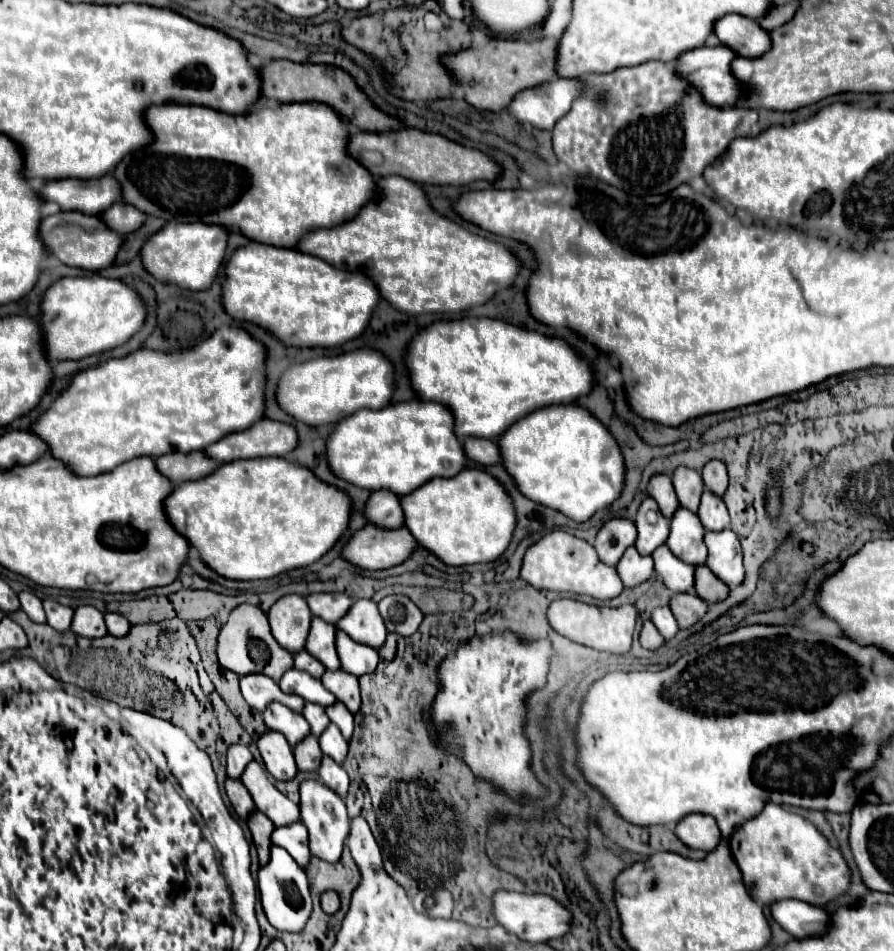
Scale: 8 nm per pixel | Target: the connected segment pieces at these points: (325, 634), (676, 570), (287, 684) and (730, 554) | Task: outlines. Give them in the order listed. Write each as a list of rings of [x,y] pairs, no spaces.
[[[320,617],[312,619],[310,635],[306,641],[306,651],[318,657],[318,661],[322,661],[322,665],[330,671],[340,669],[340,659],[334,647],[334,635],[336,635],[336,627],[332,623],[322,621]]]
[[[660,545],[652,557],[656,575],[672,593],[688,593],[694,587],[694,567],[680,561],[666,545]]]
[[[298,669],[286,671],[280,679],[280,689],[284,693],[296,693],[304,697],[304,701],[312,701],[322,707],[336,703],[336,697],[328,689],[324,689],[324,685],[318,679],[310,677],[306,671],[298,671]]]
[[[724,529],[718,533],[710,531],[704,535],[704,541],[708,547],[706,565],[712,569],[712,573],[728,587],[740,585],[744,581],[744,555],[740,549],[740,541],[732,533],[732,529]]]

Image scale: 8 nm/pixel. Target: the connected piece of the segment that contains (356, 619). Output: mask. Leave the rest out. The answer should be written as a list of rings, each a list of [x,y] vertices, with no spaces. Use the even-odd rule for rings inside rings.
[[[358,599],[348,613],[338,621],[338,629],[344,629],[354,641],[378,649],[386,641],[386,627],[378,607],[370,599]]]

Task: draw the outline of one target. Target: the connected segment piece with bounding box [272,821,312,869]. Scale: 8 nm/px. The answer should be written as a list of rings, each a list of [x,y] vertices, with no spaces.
[[[300,821],[290,827],[276,827],[272,833],[272,843],[286,849],[302,869],[308,867],[312,857],[308,847],[308,831]]]

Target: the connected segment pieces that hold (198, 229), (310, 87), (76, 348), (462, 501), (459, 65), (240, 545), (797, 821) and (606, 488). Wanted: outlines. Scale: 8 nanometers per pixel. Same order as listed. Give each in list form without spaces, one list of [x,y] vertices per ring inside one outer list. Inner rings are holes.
[[[168,223],[154,233],[142,247],[144,267],[164,283],[176,283],[192,291],[208,289],[224,261],[230,231],[216,223]]]
[[[276,59],[266,63],[262,69],[262,95],[274,97],[282,103],[302,103],[302,101],[318,101],[326,103],[338,111],[342,111],[342,117],[346,117],[354,127],[362,131],[394,131],[402,127],[402,121],[398,117],[392,117],[384,111],[380,111],[370,97],[358,87],[354,77],[346,73],[342,67],[336,65],[314,65],[314,63],[294,63],[288,59]]]
[[[102,275],[92,277],[64,277],[58,279],[42,301],[42,329],[46,331],[46,343],[52,353],[52,361],[82,359],[98,355],[130,341],[148,315],[146,299],[120,279],[106,279]]]
[[[464,469],[462,473],[458,473],[458,477],[450,479],[430,479],[414,493],[402,497],[402,509],[406,513],[406,527],[416,537],[416,541],[420,541],[420,545],[434,555],[438,555],[446,565],[454,567],[496,561],[508,549],[516,531],[516,509],[512,497],[496,477],[482,469]]]
[[[492,39],[482,49],[466,49],[450,55],[446,59],[446,67],[464,87],[464,99],[470,105],[474,105],[476,109],[498,113],[512,103],[518,91],[536,87],[558,77],[558,39]]]
[[[256,457],[224,463],[198,481],[178,485],[166,499],[166,513],[170,513],[170,521],[174,521],[178,533],[190,537],[190,545],[200,551],[202,561],[208,567],[226,579],[248,581],[268,579],[288,569],[312,565],[324,557],[348,529],[352,499],[338,487],[318,479],[304,465],[292,463],[284,457]]]
[[[766,803],[764,809],[746,821],[730,837],[732,855],[746,877],[746,885],[762,905],[772,905],[782,899],[800,899],[812,905],[828,905],[850,889],[852,873],[838,847],[830,845],[808,819],[786,813],[776,803]]]
[[[576,403],[548,405],[546,409],[538,409],[538,413],[522,417],[522,421],[518,421],[514,429],[508,429],[500,439],[502,453],[506,453],[504,467],[516,479],[518,489],[528,499],[552,507],[578,523],[588,521],[596,511],[606,509],[622,495],[622,489],[626,485],[626,463],[620,453],[620,445],[600,419]]]

